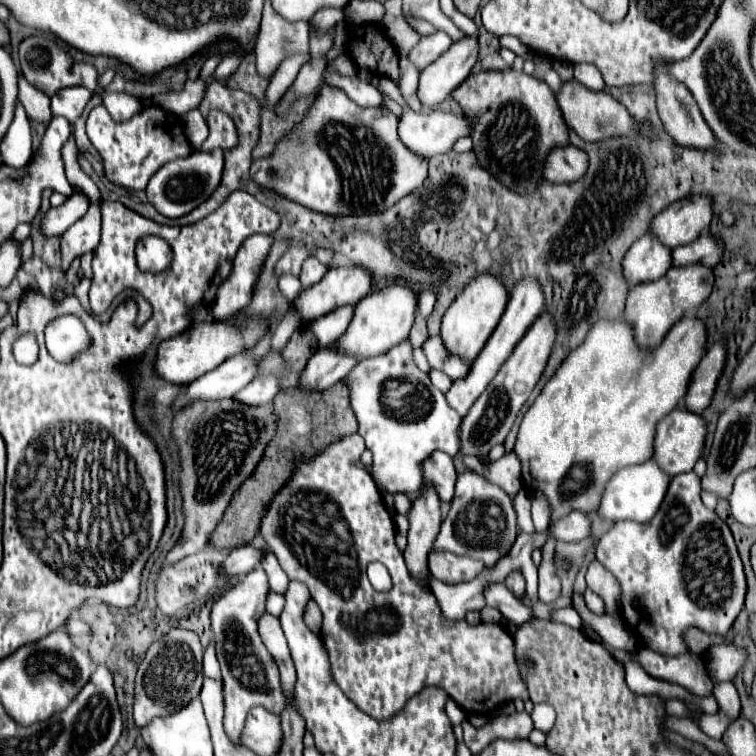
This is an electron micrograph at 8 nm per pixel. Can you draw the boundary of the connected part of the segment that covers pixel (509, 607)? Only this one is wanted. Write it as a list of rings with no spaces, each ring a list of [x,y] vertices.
[[[488,584],[484,598],[486,598],[488,606],[498,608],[516,626],[535,618],[531,608],[518,600],[510,590],[506,590],[504,584]]]

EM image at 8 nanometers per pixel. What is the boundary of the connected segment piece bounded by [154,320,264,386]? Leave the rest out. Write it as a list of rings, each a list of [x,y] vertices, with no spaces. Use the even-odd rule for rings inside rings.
[[[250,320],[246,328],[236,328],[236,326],[226,326],[224,322],[200,322],[192,328],[188,328],[186,332],[164,340],[158,346],[156,352],[156,374],[172,384],[188,384],[196,378],[200,378],[202,374],[214,370],[218,364],[222,364],[226,358],[252,348],[258,338],[264,334],[264,324],[260,320]]]

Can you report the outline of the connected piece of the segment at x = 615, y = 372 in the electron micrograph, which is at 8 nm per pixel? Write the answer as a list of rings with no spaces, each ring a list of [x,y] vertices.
[[[684,316],[670,328],[662,344],[648,354],[650,360],[640,360],[640,350],[634,346],[632,330],[624,320],[596,322],[586,340],[574,352],[570,352],[570,356],[566,356],[522,418],[514,454],[522,464],[522,476],[526,478],[528,468],[534,488],[548,498],[552,510],[550,524],[574,510],[594,512],[612,474],[616,474],[620,468],[642,464],[652,456],[656,422],[684,398],[690,376],[704,354],[706,328],[698,318]]]

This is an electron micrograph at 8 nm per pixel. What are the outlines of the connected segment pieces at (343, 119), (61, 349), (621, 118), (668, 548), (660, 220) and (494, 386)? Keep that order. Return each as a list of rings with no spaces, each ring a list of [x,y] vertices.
[[[328,82],[316,92],[304,118],[282,136],[272,154],[250,166],[252,180],[312,212],[326,216],[378,214],[426,180],[426,160],[414,156],[396,134],[398,116],[386,108],[360,108]]]
[[[58,316],[46,328],[46,348],[60,362],[82,352],[88,340],[86,330],[76,316]]]
[[[570,80],[570,82],[564,82],[562,90],[556,94],[556,100],[558,100],[558,106],[562,110],[566,124],[572,130],[576,130],[586,142],[598,142],[598,140],[606,140],[614,136],[628,136],[634,130],[632,124],[636,120],[630,116],[628,108],[604,90],[594,92],[594,90],[584,88],[580,82]]]
[[[694,472],[678,474],[670,480],[664,502],[650,522],[614,522],[602,540],[598,540],[596,560],[602,562],[618,578],[622,586],[622,616],[632,632],[648,648],[664,656],[690,652],[684,642],[684,630],[698,628],[714,636],[728,634],[732,622],[744,606],[746,578],[734,538],[726,522],[702,504],[700,478]]]
[[[704,196],[692,200],[682,198],[666,206],[650,224],[648,234],[662,240],[662,244],[676,248],[694,242],[702,230],[710,226],[712,202]]]
[[[544,312],[524,334],[524,338],[518,342],[510,358],[502,364],[494,380],[488,384],[488,388],[482,392],[482,396],[474,402],[470,412],[462,418],[458,440],[462,440],[462,456],[486,456],[496,444],[502,444],[522,408],[522,404],[528,400],[532,388],[540,380],[540,374],[546,366],[550,348],[556,338],[556,328],[552,318]]]

